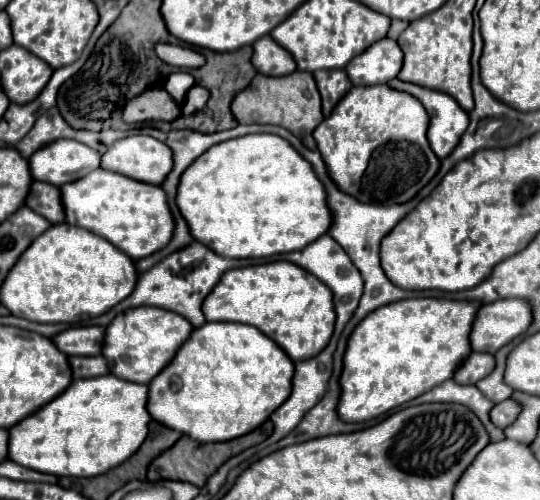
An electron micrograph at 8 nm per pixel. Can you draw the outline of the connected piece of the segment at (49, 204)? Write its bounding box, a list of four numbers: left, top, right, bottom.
[26,182,64,224]

